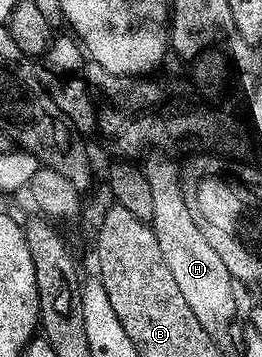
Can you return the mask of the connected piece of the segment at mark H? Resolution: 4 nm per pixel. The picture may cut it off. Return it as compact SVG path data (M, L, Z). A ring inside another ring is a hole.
M151 157L142 162L141 168L149 183L151 196L151 230L157 235L157 244L161 247L161 255L165 263L169 263L169 271L173 271L173 280L181 287L181 295L185 295L185 303L197 315L197 323L205 327L212 335L218 334L219 325L227 325L235 317L239 305L235 302L237 282L231 276L229 267L221 263L221 255L209 247L209 239L197 231L197 223L193 223L193 215L189 215L189 207L183 194L183 178L178 164L174 165L167 157Z

